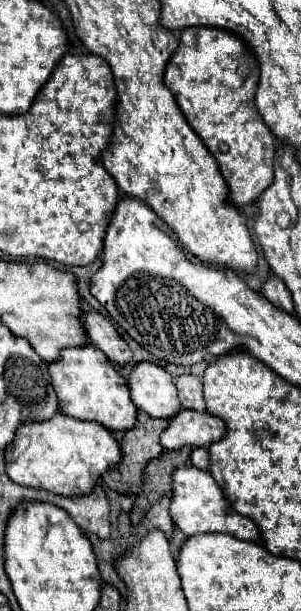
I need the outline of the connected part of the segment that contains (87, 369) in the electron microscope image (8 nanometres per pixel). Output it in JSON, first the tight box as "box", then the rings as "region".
{"box":[49,347,137,431],"region":[[[65,347],[59,357],[49,363],[49,375],[61,413],[81,421],[97,421],[109,431],[129,431],[135,425],[137,407],[129,397],[127,381],[115,371],[111,361],[97,347]]]}

